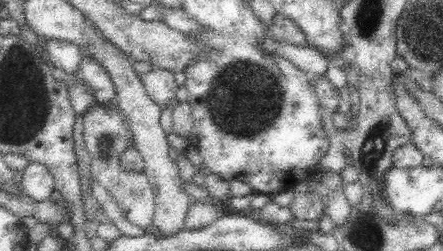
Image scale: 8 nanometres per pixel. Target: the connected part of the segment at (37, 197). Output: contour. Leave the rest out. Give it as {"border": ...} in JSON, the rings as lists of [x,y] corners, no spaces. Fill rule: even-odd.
{"border":[[[29,162],[23,169],[22,176],[22,189],[29,197],[38,202],[49,200],[55,190],[55,180],[45,165]]]}

